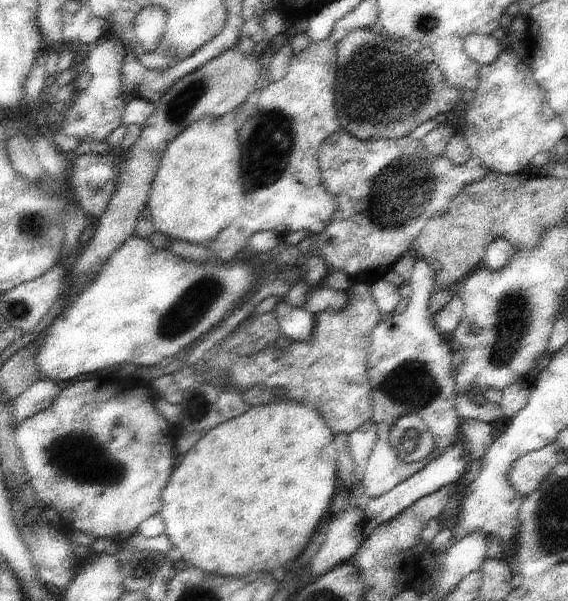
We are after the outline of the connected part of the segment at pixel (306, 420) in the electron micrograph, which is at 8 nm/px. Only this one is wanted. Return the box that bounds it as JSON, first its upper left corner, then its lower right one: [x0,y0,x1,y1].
[160,395,338,577]

